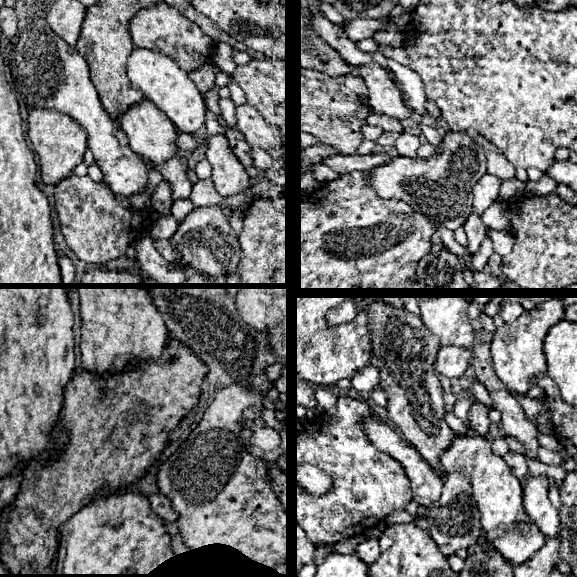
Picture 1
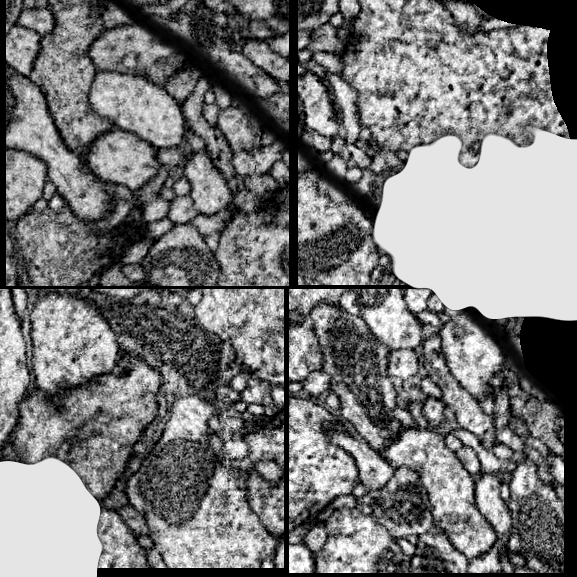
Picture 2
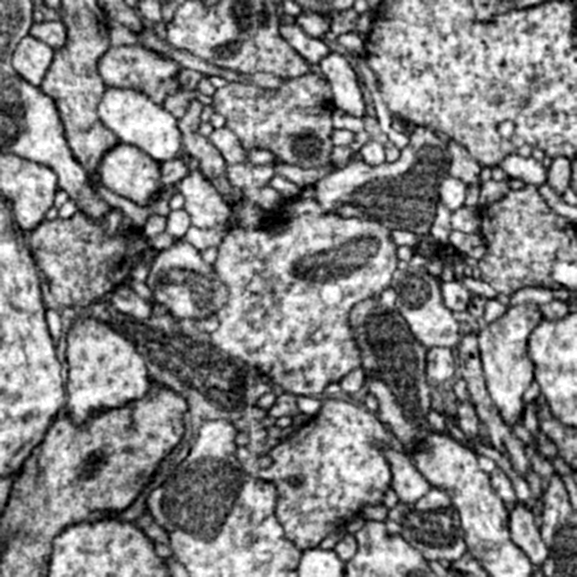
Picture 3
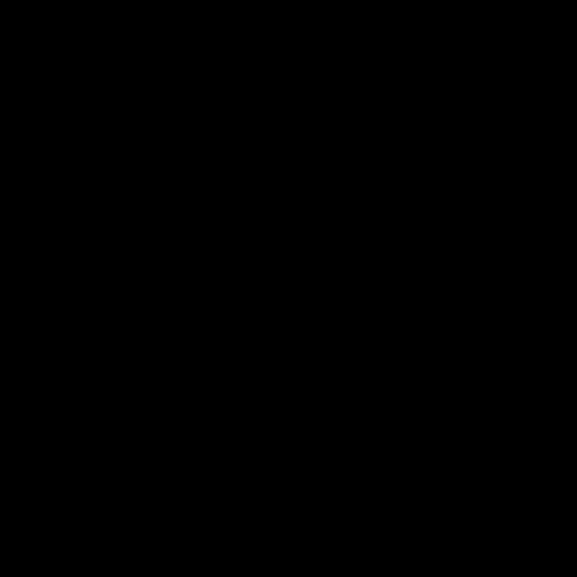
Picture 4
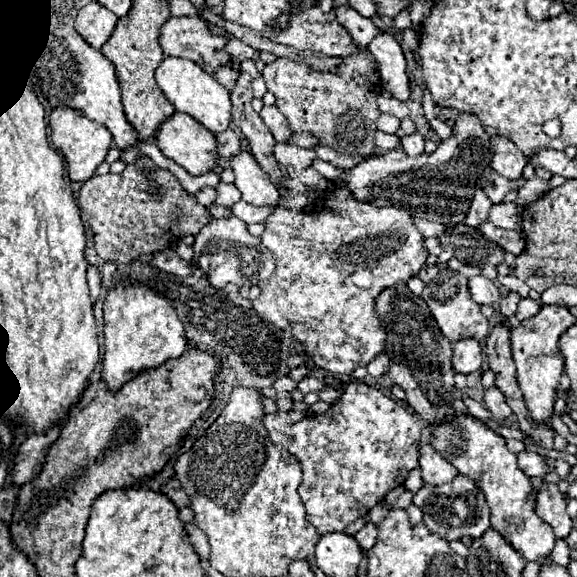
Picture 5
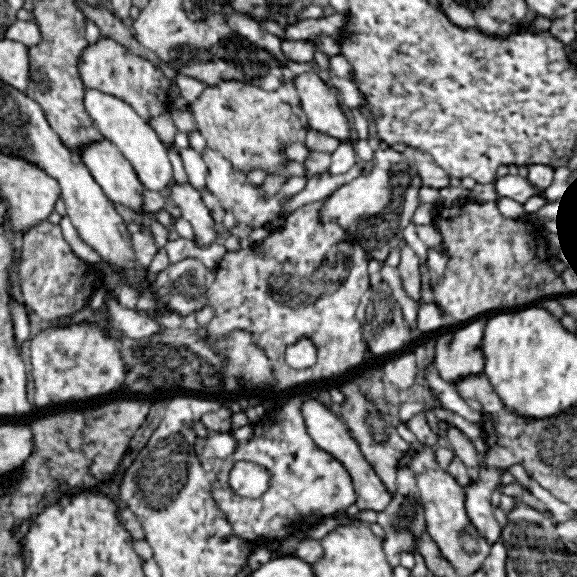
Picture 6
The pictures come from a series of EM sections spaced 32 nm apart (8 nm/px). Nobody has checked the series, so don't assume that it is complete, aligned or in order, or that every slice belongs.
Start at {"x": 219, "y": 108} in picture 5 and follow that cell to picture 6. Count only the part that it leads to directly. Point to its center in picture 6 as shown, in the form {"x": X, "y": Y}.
{"x": 139, "y": 144}

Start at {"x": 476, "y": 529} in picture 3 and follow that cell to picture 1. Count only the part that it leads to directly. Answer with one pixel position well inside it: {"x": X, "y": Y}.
{"x": 498, "y": 494}

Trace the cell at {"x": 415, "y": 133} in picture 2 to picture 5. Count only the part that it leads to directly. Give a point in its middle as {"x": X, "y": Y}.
{"x": 482, "y": 56}

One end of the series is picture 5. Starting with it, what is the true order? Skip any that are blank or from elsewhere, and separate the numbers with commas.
5, 3, 2, 1, 6

